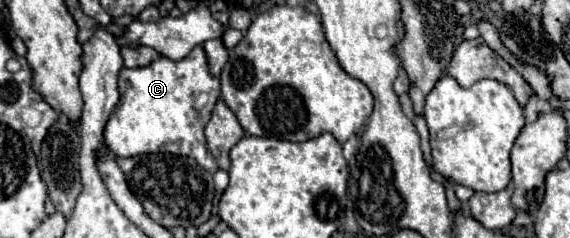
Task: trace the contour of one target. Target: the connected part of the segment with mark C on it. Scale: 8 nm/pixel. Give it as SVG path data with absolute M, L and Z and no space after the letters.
M195 46L183 60L159 56L143 68L123 68L119 72L119 102L115 104L105 130L103 142L119 158L169 152L191 156L209 172L217 170L215 158L207 152L203 128L211 118L211 108L221 96L219 80L209 74L203 46Z

